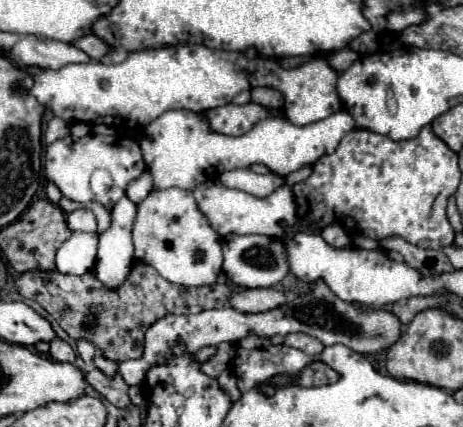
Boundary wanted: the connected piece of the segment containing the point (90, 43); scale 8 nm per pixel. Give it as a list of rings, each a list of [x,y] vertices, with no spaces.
[[[85,35],[83,39],[75,39],[73,45],[79,47],[81,51],[85,51],[93,61],[99,61],[109,51],[109,47],[95,35]]]

